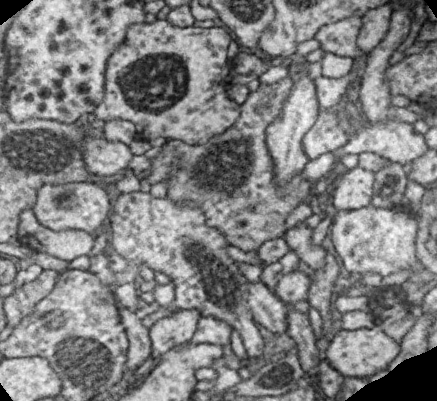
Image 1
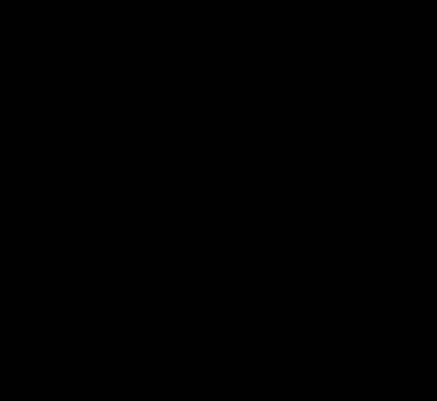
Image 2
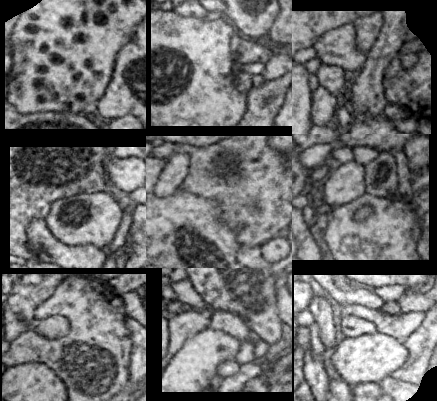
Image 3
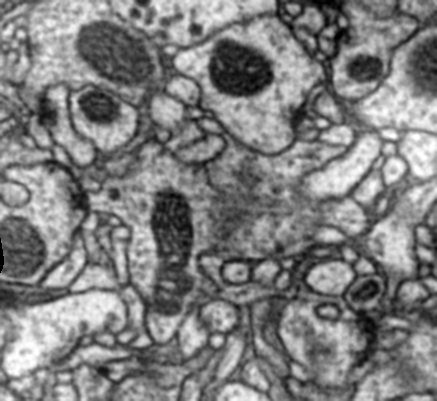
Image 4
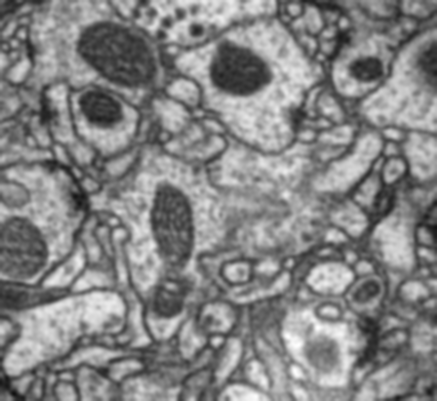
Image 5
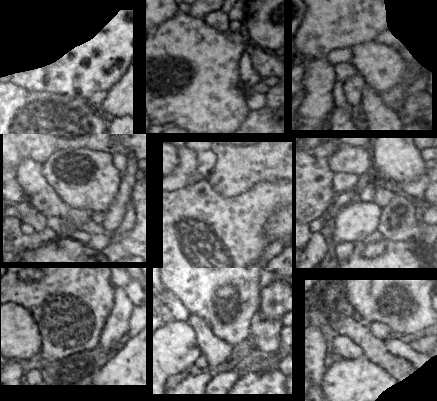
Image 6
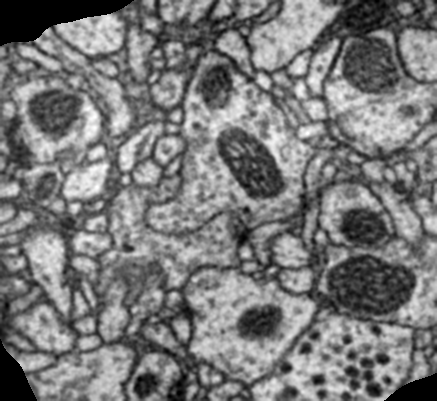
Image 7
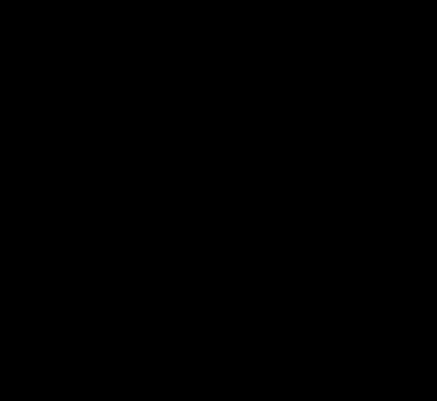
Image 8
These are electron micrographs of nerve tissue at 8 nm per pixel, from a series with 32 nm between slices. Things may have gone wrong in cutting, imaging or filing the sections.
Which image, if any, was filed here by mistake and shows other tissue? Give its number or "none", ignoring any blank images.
none

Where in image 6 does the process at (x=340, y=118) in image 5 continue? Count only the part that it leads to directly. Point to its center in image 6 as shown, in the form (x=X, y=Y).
(x=267, y=65)

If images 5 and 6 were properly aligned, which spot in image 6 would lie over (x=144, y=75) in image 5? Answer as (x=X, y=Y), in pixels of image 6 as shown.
(x=81, y=133)

